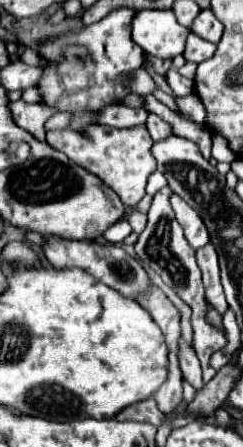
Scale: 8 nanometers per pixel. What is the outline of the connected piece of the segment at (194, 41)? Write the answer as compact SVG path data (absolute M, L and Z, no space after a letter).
M190 33L190 37L186 39L186 51L184 51L186 61L192 61L198 65L198 63L210 59L214 53L216 53L216 43L200 39L194 33Z

